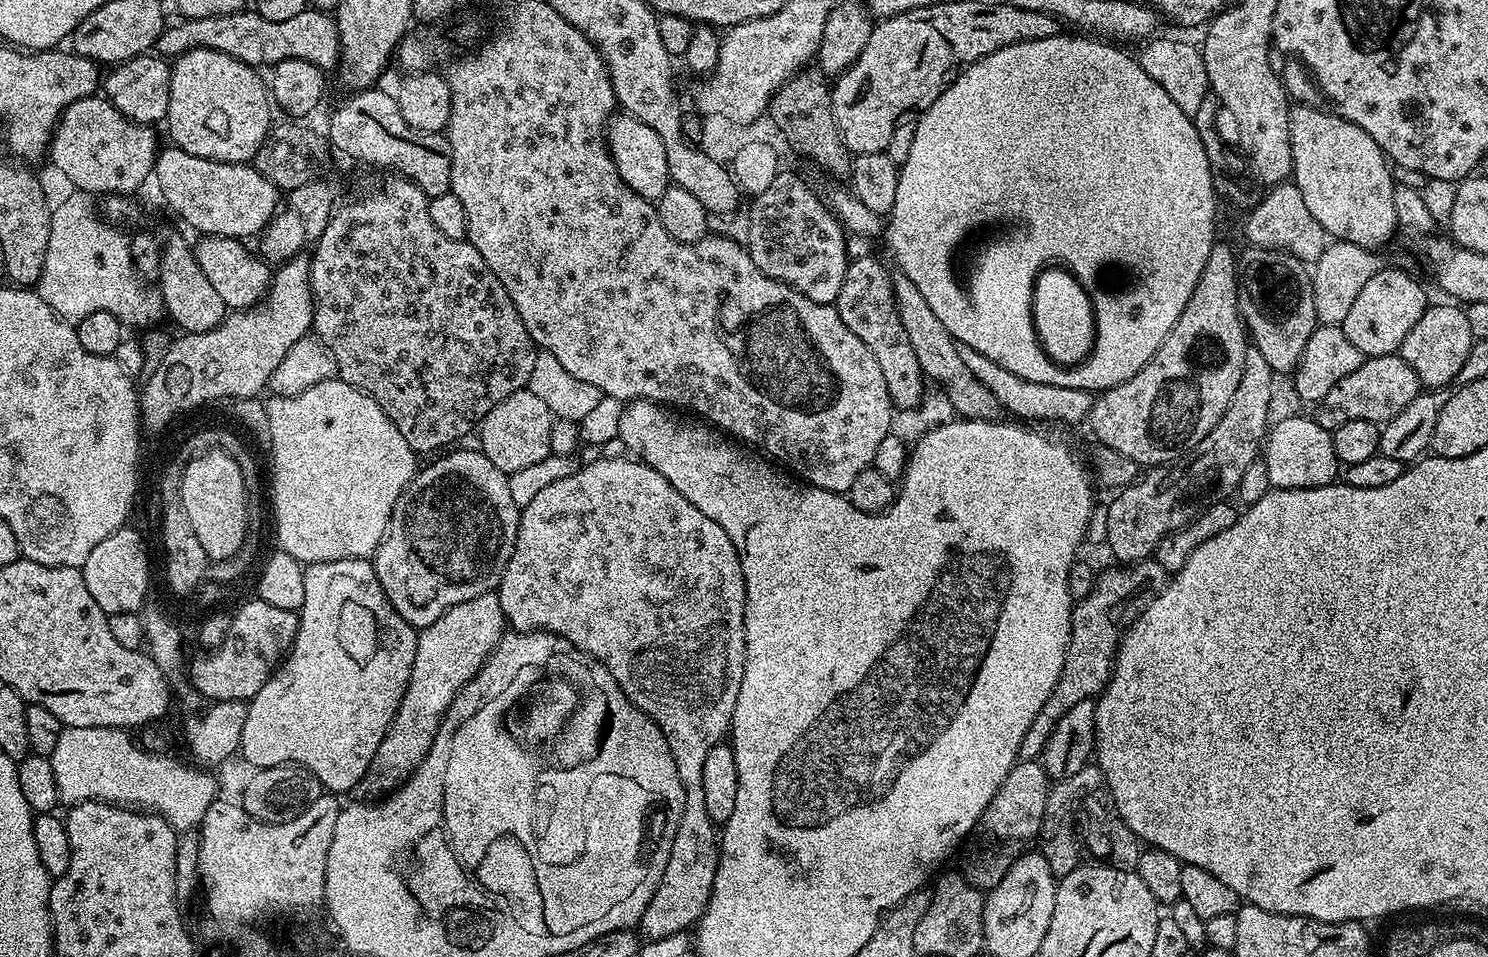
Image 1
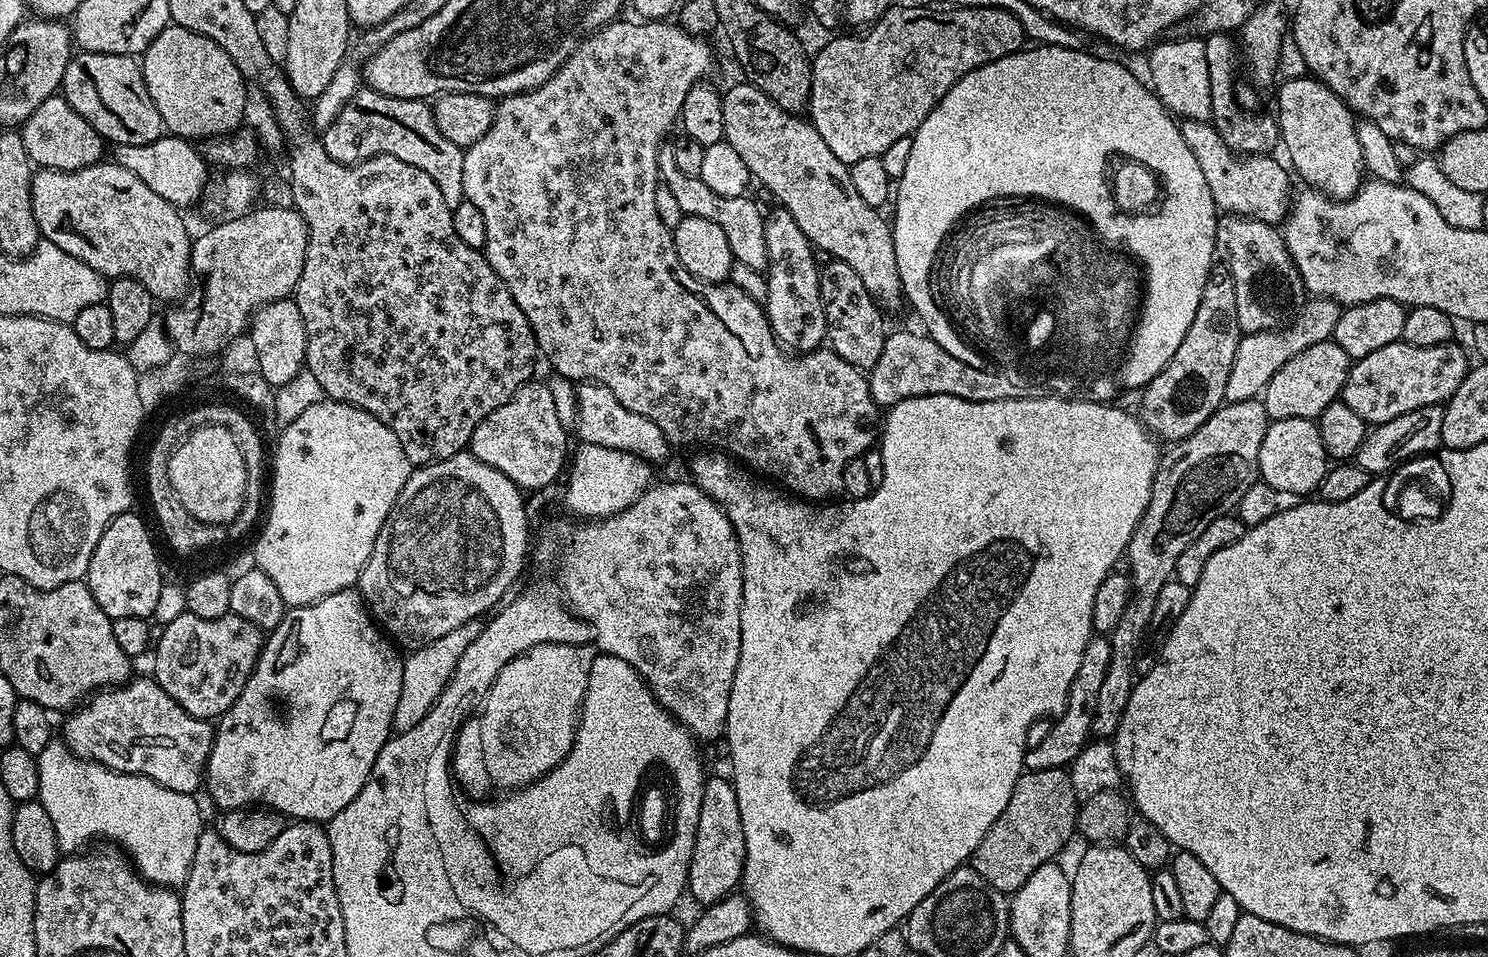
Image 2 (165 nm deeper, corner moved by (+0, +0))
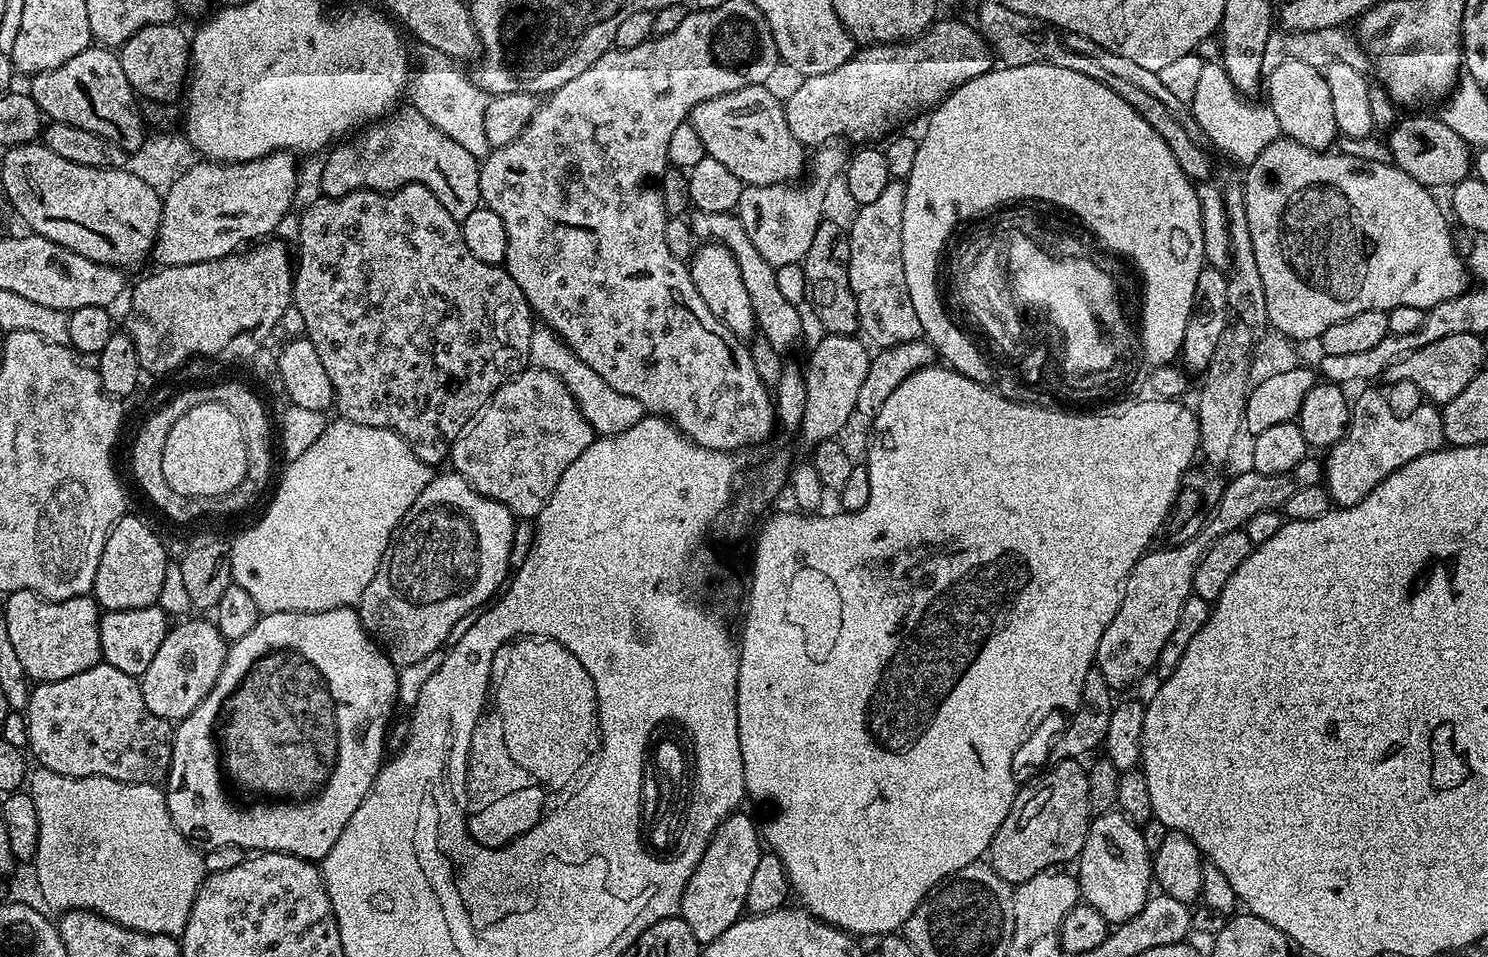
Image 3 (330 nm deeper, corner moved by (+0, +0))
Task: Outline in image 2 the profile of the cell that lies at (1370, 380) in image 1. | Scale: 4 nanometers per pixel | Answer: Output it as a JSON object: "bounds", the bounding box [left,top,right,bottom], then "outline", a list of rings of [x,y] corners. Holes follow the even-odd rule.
{"bounds":[1342,338,1470,426],"outline":[[[1402,338],[1398,339],[1390,346],[1382,346],[1382,350],[1374,350],[1374,354],[1366,354],[1366,358],[1355,361],[1349,367],[1342,393],[1343,402],[1369,426],[1390,422],[1391,419],[1400,418],[1410,411],[1418,410],[1419,407],[1443,405],[1454,394],[1454,390],[1458,390],[1458,386],[1470,371],[1469,353],[1465,352],[1456,342],[1438,346],[1414,346],[1407,344]]]}

